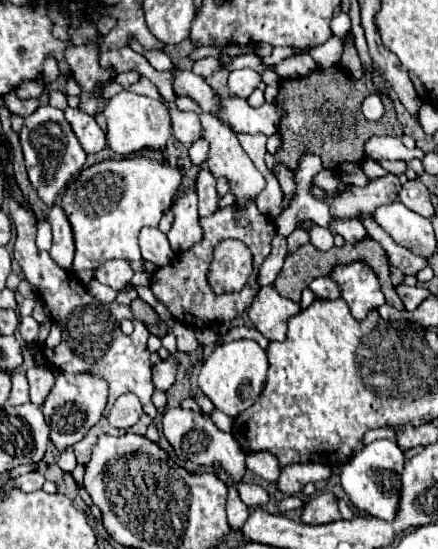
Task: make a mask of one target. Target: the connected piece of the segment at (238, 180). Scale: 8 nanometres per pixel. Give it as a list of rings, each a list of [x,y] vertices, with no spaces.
[[[178,95],[176,97],[177,108],[181,111],[194,111],[200,117],[202,121],[202,127],[204,127],[204,139],[210,141],[210,151],[208,151],[208,169],[212,171],[214,177],[220,177],[220,175],[226,175],[230,179],[230,191],[236,193],[238,197],[238,205],[244,205],[246,199],[256,199],[256,195],[266,187],[266,181],[262,177],[262,173],[254,167],[254,163],[250,161],[250,157],[244,153],[244,149],[240,147],[236,135],[224,127],[220,123],[220,119],[216,115],[202,112],[198,103],[192,100],[189,96]]]

